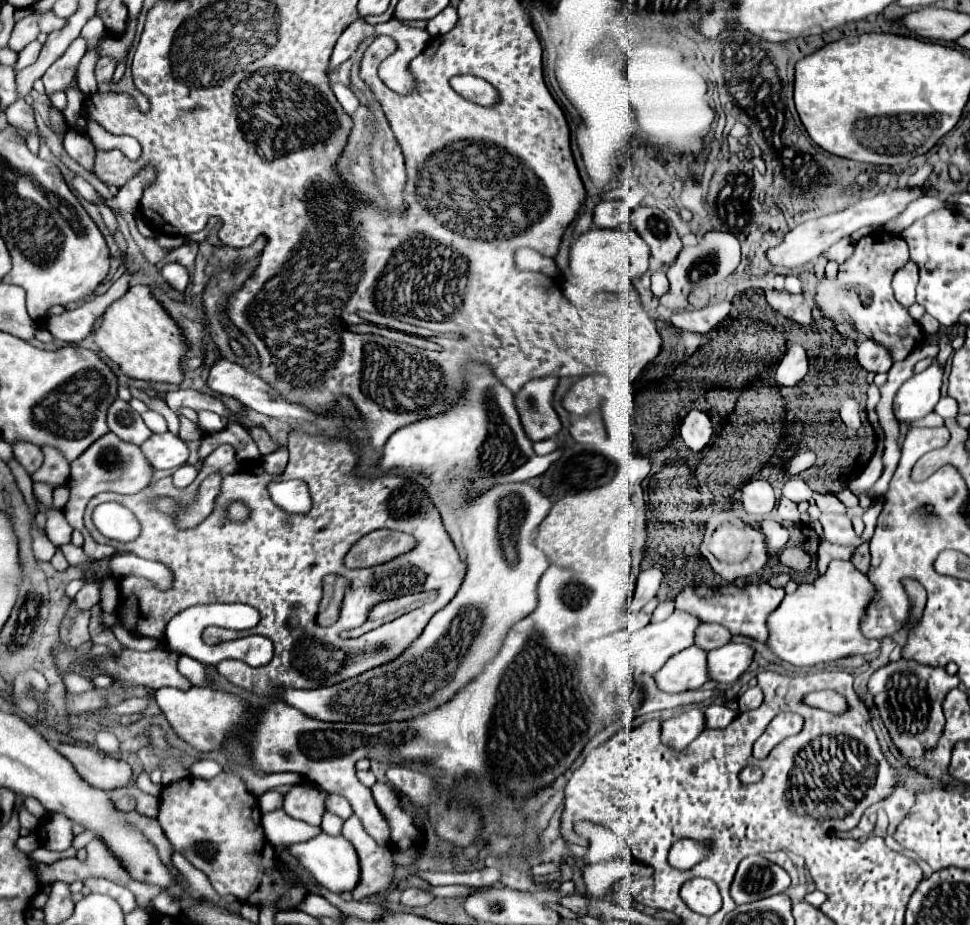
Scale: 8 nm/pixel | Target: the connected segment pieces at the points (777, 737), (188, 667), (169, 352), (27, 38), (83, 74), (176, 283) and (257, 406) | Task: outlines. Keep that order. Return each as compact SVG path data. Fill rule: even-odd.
M792 712L778 714L770 722L770 726L766 728L766 732L756 740L756 744L754 744L754 756L760 758L760 760L764 760L778 742L782 742L788 736L798 734L802 730L802 726L804 726L804 718L802 716L792 714Z
M181 655L178 660L178 670L180 670L184 676L188 676L194 686L208 686L208 684L210 684L210 678L208 678L208 672L206 672L204 664L200 664L200 662L194 660L194 658Z
M147 285L132 286L122 298L112 302L102 314L102 324L92 332L92 338L100 356L118 366L128 378L174 384L180 384L182 380L180 362L186 350L184 338Z
M30 14L30 16L26 16L24 20L16 22L14 32L12 32L12 36L10 36L10 42L8 42L8 46L10 46L12 50L20 52L28 42L36 40L36 36L40 34L38 16L40 16L40 14ZM30 18L34 18L34 20L30 20Z
M88 52L88 54L82 58L80 68L78 68L78 86L80 86L80 90L82 90L86 96L98 92L96 78L94 78L96 60L98 60L98 54L96 54L96 52Z
M176 262L172 264L166 264L162 268L162 278L170 284L170 288L174 288L176 292L184 292L186 286L188 286L188 270Z
M218 358L212 364L206 384L212 392L222 394L222 396L232 396L232 398L240 400L246 408L252 408L252 410L266 414L266 416L272 416L272 418L292 418L292 420L316 420L318 418L316 414L312 414L310 410L306 410L302 406L290 406L288 402L282 402L282 398L278 398L278 394L272 396L272 390L270 390L270 386L266 386L266 382L262 382L256 374L246 372L242 366L230 362L226 358Z

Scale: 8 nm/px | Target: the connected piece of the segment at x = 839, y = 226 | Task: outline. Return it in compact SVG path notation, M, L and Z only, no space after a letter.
M905 172L899 175L899 184L894 192L880 192L880 194L874 194L874 196L868 196L868 198L862 198L858 200L856 204L852 204L850 208L842 210L842 212L836 212L836 214L830 214L830 216L822 216L822 218L816 218L814 222L802 222L800 226L792 228L786 236L784 236L784 242L776 248L772 248L768 252L768 260L776 266L788 266L788 268L794 268L794 266L804 266L812 260L816 260L822 252L826 252L832 244L836 244L838 240L842 240L844 236L850 236L852 232L860 230L860 228L880 228L884 226L884 222L888 222L890 218L898 216L912 200L920 198L920 188L914 188L914 190L906 190L906 182L910 175Z

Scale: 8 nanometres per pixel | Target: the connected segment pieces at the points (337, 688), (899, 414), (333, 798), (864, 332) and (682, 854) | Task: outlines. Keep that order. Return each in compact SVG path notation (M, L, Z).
M510 484L510 486L496 486L476 498L466 510L460 514L460 530L462 530L462 544L466 550L466 576L448 606L436 612L424 632L392 662L376 666L372 670L362 672L358 678L350 678L338 682L330 688L316 688L316 690L296 690L296 688L280 688L274 690L276 698L290 704L292 708L304 712L310 718L322 722L364 722L364 724L380 724L390 720L406 720L426 710L434 710L442 702L448 702L456 690L460 690L474 674L482 672L482 666L490 662L490 658L502 646L502 638L508 630L526 618L536 608L536 584L544 570L548 568L548 558L534 546L530 540L532 530L546 518L550 510L550 500L528 484Z
M934 360L930 368L916 374L902 384L894 398L894 414L900 424L914 422L930 414L940 400L942 386L942 368Z
M330 794L330 796L326 796L324 806L326 806L326 810L338 814L338 816L344 818L344 820L346 820L346 818L350 816L350 812L352 812L352 806L346 802L346 798L342 798L342 796L338 796L338 794Z
M886 230L870 232L856 242L854 254L840 264L838 276L824 278L818 282L814 306L824 314L824 318L836 324L836 332L846 338L858 342L858 336L872 340L886 348L894 362L904 360L914 348L924 342L922 326L910 316L908 308L904 308L892 292L892 276L898 268L908 262L908 244L902 236L894 236Z
M682 838L672 844L670 854L668 854L668 862L670 862L670 866L679 870L689 870L698 862L702 862L704 856L708 856L704 842Z

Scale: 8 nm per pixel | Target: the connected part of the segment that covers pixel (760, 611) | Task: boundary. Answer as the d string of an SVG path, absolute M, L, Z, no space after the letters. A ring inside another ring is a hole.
M756 582L756 584L744 584L736 590L710 590L706 586L702 588L684 588L676 596L676 610L686 612L700 622L716 622L722 624L732 632L732 636L748 636L752 640L766 640L766 618L768 614L782 602L785 596L783 588L774 588L768 582Z

